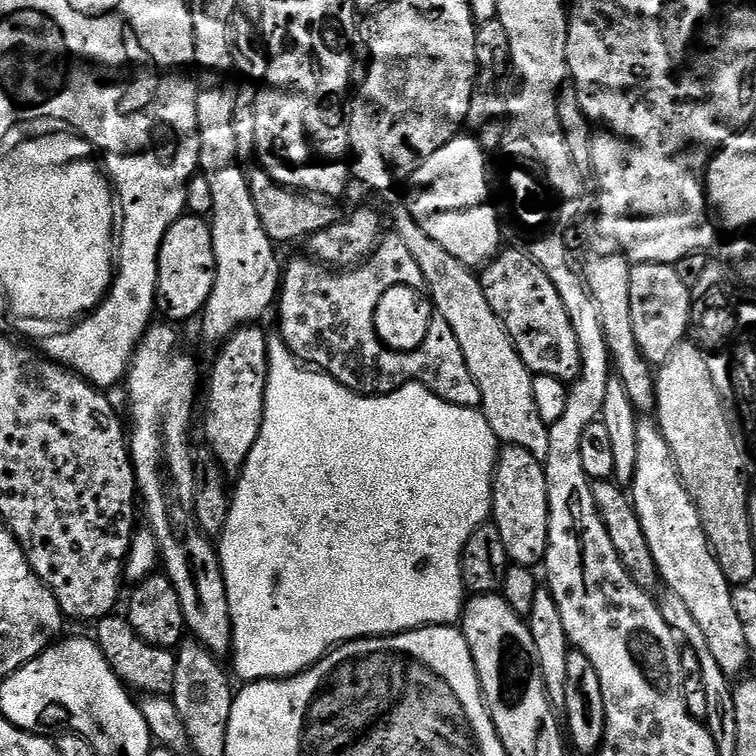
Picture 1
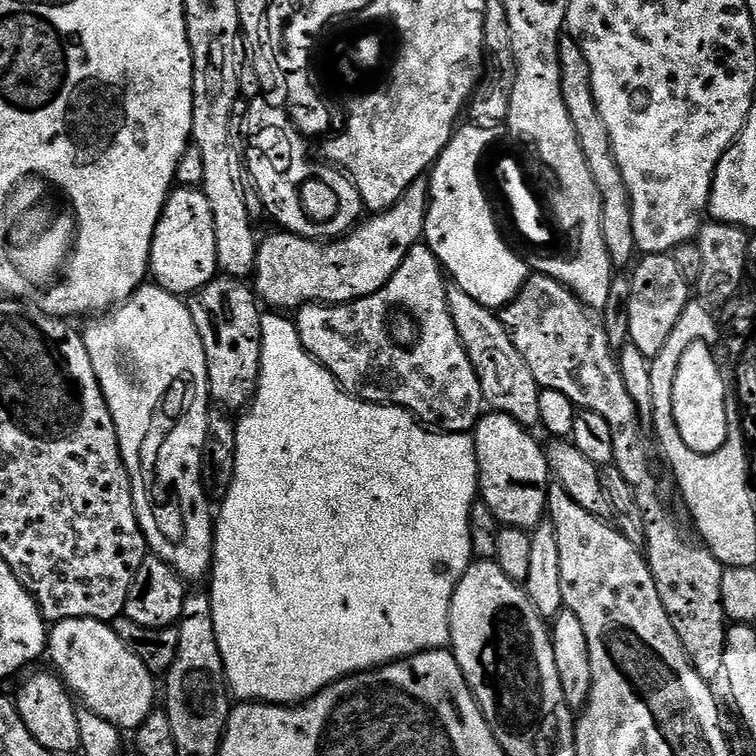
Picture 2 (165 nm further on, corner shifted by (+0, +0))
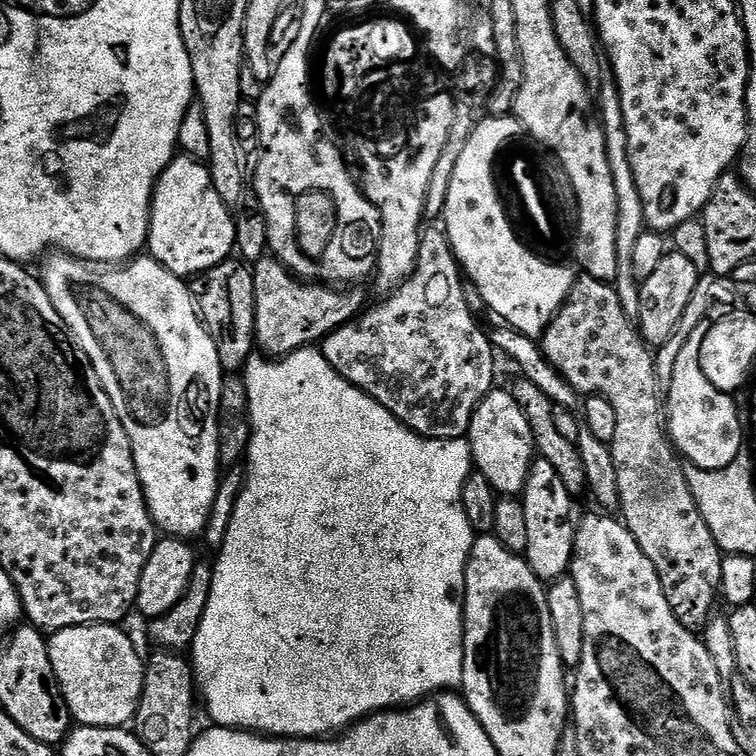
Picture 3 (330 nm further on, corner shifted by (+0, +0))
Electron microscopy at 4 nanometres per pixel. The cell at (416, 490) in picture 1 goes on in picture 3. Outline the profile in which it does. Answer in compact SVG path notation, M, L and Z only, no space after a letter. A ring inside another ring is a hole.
M316 346L279 358L253 354L242 369L242 379L248 391L248 423L252 425L244 489L236 499L226 542L222 542L215 557L210 598L190 649L192 670L198 674L194 684L202 708L204 704L212 719L209 721L222 728L238 728L273 738L328 738L351 728L365 716L411 706L435 693L459 689L464 682L464 579L474 539L460 501L466 478L474 470L467 439L431 440L410 431L374 398L343 380Z

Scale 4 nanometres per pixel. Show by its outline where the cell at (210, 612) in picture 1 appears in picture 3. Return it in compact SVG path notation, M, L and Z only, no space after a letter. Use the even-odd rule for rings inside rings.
M67 254L49 255L43 264L38 276L46 294L50 294L54 310L58 310L72 331L83 359L94 366L130 438L138 478L157 529L177 538L199 537L214 506L216 486L222 475L216 408L226 373L220 365L214 338L210 338L198 315L191 287L147 254L119 266L78 260Z

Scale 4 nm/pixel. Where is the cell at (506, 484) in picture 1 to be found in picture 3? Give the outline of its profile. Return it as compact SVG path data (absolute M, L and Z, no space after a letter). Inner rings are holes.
M493 390L488 393L478 410L474 410L466 439L472 451L475 471L486 474L486 482L490 482L501 497L519 497L532 469L534 449L530 439L530 422L526 422L524 408L514 402L511 391Z

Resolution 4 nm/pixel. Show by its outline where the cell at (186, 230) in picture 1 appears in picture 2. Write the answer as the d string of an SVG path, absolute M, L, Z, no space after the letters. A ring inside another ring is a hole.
M177 187L169 195L154 230L148 259L151 279L162 290L181 298L217 279L218 246L214 242L214 210L200 188Z

